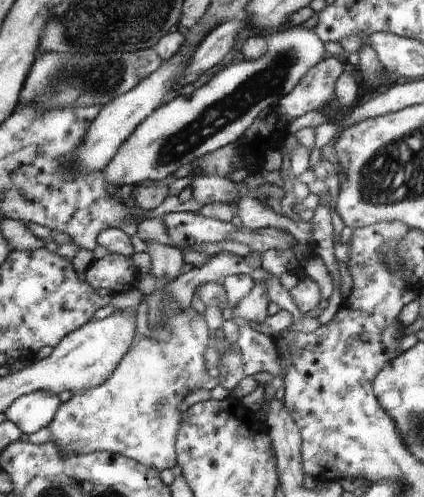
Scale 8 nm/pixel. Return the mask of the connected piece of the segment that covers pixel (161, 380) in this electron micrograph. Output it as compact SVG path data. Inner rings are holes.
M174 309L163 325L172 331L165 343L142 336L127 351L106 383L61 402L54 419L47 425L49 441L62 451L92 453L107 451L154 467L158 471L176 465L175 441L182 425L180 403L184 397L212 381L207 375L204 352L211 336L205 315L190 309Z

